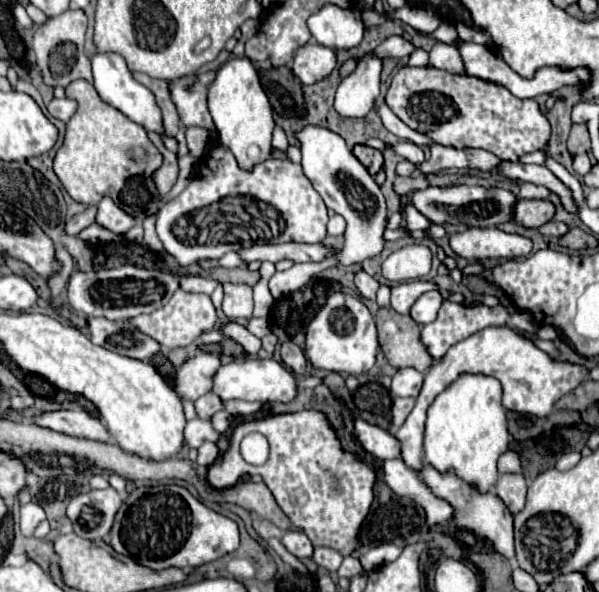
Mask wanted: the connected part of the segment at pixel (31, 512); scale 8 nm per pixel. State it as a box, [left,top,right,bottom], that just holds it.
[21,502,45,536]

